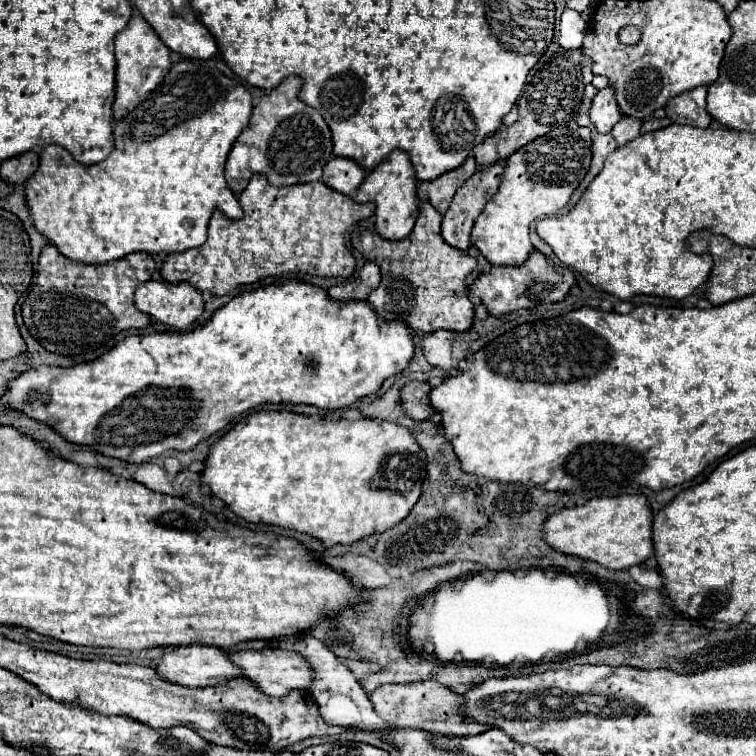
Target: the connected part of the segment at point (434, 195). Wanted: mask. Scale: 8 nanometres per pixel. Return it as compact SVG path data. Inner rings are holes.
M469 156L457 170L451 170L451 172L445 172L433 180L423 180L419 182L417 186L417 194L421 200L429 200L441 214L447 212L453 196L455 196L455 190L469 178L477 172L477 162L473 156Z

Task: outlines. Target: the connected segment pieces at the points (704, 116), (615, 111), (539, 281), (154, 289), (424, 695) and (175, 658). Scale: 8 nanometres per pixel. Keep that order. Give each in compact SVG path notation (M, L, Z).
M697 86L693 90L687 90L671 98L665 106L665 112L677 124L707 128L711 116L705 110L705 96L707 96L707 86Z
M605 86L603 90L599 90L599 94L593 98L593 106L589 110L591 122L593 126L605 134L611 132L611 128L621 120L621 110L619 104L615 100L615 90L611 86Z
M533 250L523 266L493 266L489 274L481 274L473 282L471 294L475 294L491 314L503 316L519 308L535 308L539 304L559 302L565 298L573 284L575 274L569 268L551 264L551 260L545 254Z
M165 280L143 282L135 292L135 306L157 322L185 330L203 314L201 290L189 282L171 284Z
M427 680L427 682L413 682L413 684L383 684L369 700L385 722L397 728L419 728L431 734L449 734L449 736L473 736L479 734L479 726L467 726L459 722L459 694L447 690L443 684Z
M187 644L187 646L177 646L171 652L165 652L161 658L161 664L155 668L159 670L159 676L183 684L183 686L215 686L215 684L223 684L227 680L239 678L241 668L231 662L229 654L217 646L207 646L207 644Z

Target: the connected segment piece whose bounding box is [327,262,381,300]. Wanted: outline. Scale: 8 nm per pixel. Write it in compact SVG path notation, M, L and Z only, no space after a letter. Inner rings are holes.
M367 262L359 276L355 280L345 280L337 286L331 286L327 292L331 298L335 300L365 300L381 282L381 270L379 266L375 266L375 262Z

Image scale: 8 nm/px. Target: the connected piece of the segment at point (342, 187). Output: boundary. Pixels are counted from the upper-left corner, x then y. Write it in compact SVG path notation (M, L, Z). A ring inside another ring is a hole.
M335 156L323 168L323 182L337 192L353 196L359 184L365 180L365 174L367 172L363 170L363 166L359 166L355 160Z

